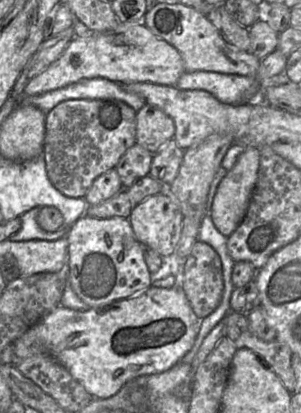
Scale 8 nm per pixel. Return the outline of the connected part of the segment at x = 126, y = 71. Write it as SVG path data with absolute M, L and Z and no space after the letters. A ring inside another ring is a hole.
M120 23L111 31L88 37L75 37L62 55L25 86L24 94L33 96L65 87L83 79L102 77L128 84L150 82L175 86L185 73L180 53L166 41L156 37L143 23Z

